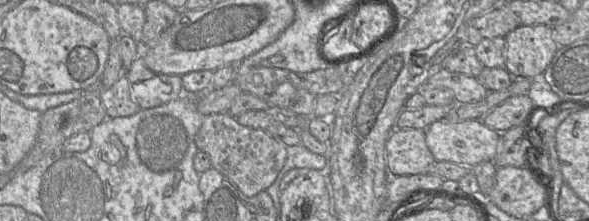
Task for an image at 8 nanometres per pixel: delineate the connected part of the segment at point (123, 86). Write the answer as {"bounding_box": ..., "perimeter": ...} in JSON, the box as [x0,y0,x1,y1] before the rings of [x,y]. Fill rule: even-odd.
{"bounding_box":[101,74,140,118],"perimeter":[[[124,74],[110,88],[101,90],[101,100],[107,118],[128,117],[140,110],[131,97],[129,81]]]}

